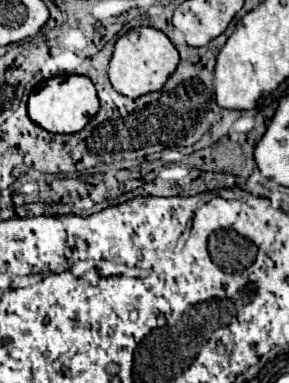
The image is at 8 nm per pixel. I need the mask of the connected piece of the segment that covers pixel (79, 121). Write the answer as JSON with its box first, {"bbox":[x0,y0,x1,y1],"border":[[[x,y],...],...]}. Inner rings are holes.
{"bbox":[28,75,100,133],"border":[[[82,75],[52,77],[40,83],[40,87],[30,95],[28,101],[30,119],[50,133],[78,133],[98,113],[98,109],[100,109],[100,99],[96,95],[96,87],[88,77]]]}

